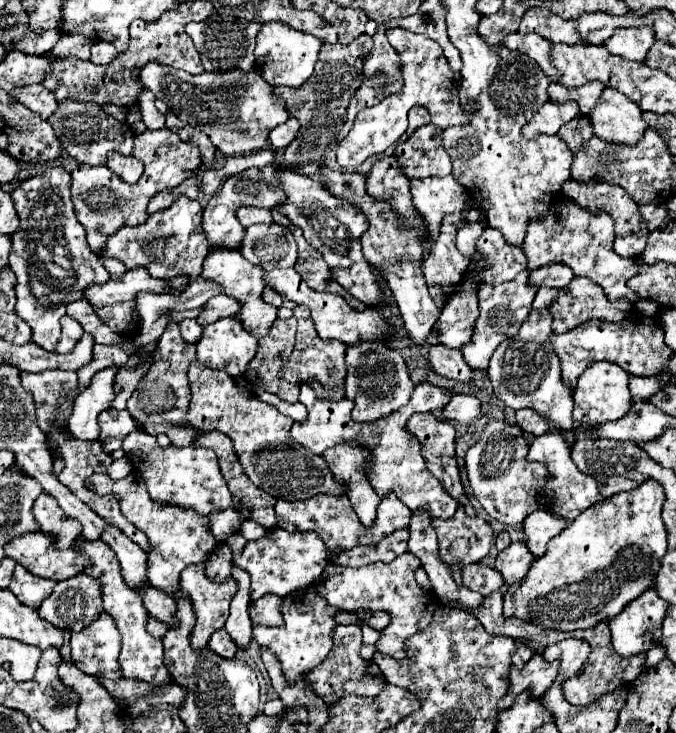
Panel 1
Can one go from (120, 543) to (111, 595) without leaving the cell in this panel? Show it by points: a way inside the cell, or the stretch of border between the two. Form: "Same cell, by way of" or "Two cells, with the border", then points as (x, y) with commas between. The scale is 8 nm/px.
Two cells, with the border (101, 539), (112, 548), (113, 553), (116, 553), (121, 568), (121, 575), (124, 577), (125, 583), (130, 588), (136, 590)

